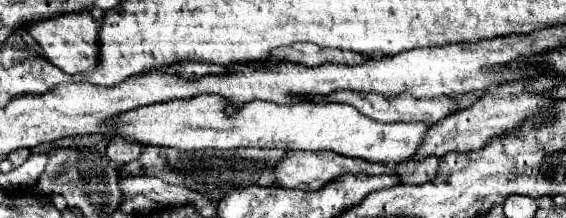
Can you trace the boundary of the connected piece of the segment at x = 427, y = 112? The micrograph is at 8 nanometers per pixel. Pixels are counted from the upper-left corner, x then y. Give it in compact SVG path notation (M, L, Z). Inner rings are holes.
M335 91L333 95L329 97L313 97L309 101L315 101L315 103L347 103L347 105L353 105L355 109L359 109L363 115L375 119L375 121L381 121L381 123L395 123L395 121L405 121L405 123L417 123L417 121L423 121L423 123L431 123L435 125L437 121L445 119L447 115L455 113L457 111L457 103L449 97L437 97L437 99L415 99L415 97L409 97L409 95L397 95L397 97L383 97L383 95L375 95L375 93L369 93L369 95L361 95L361 93L353 93L353 91Z

